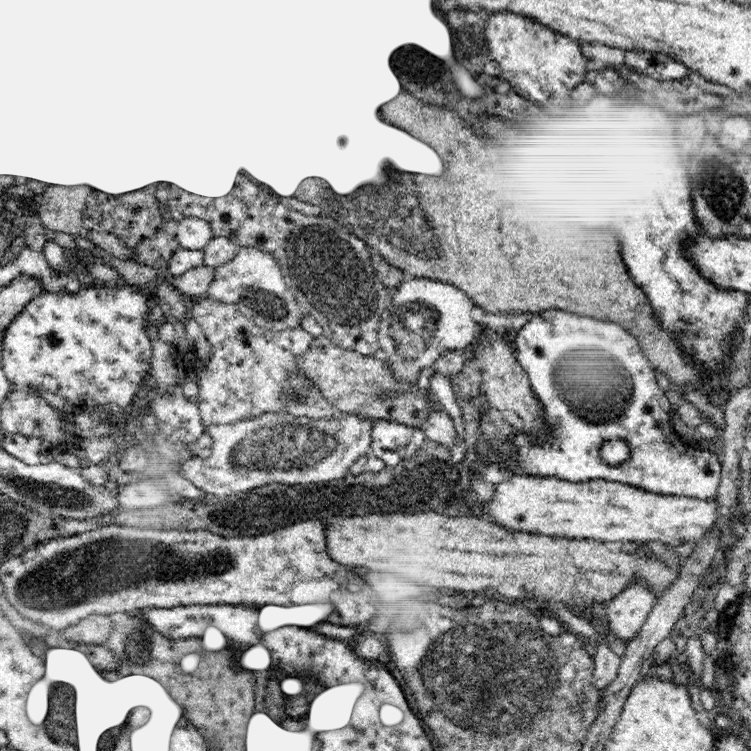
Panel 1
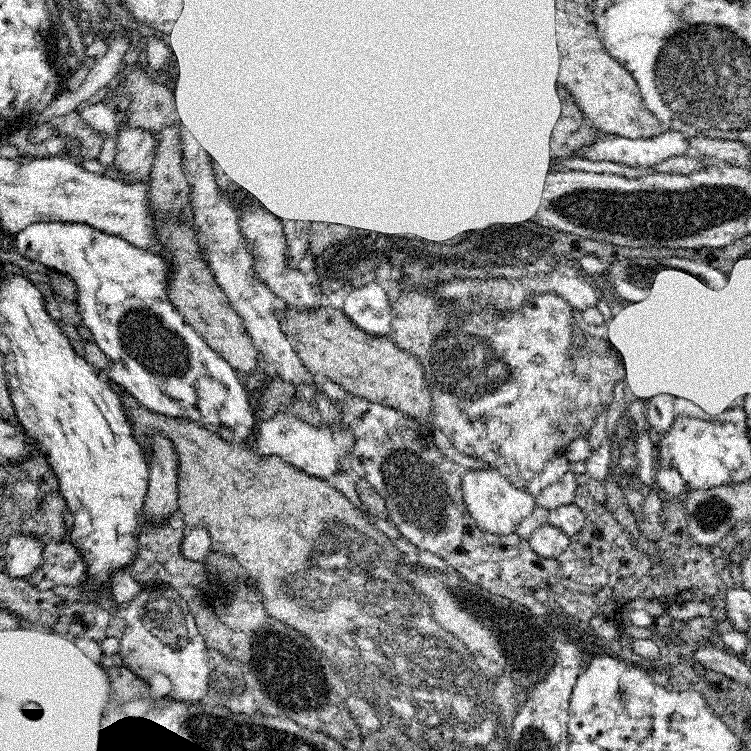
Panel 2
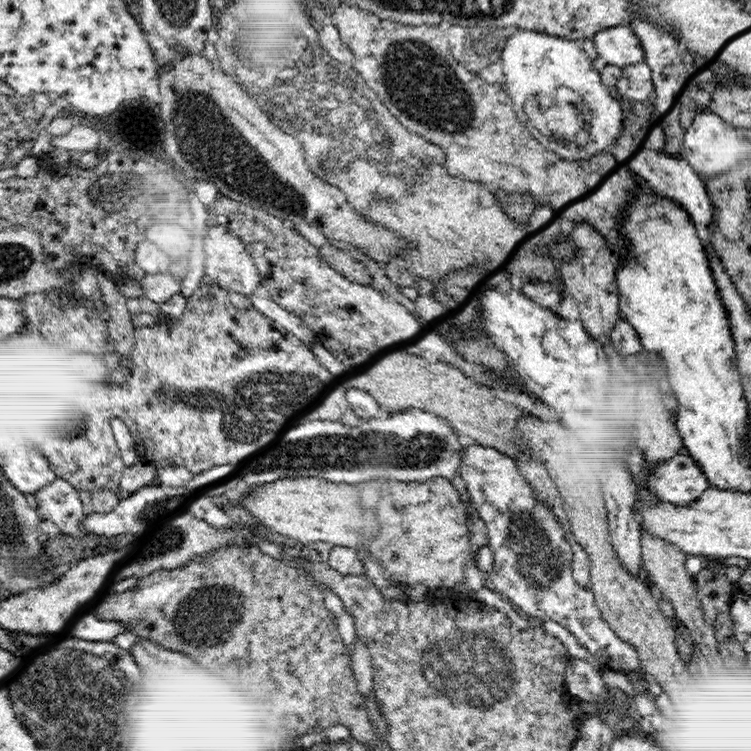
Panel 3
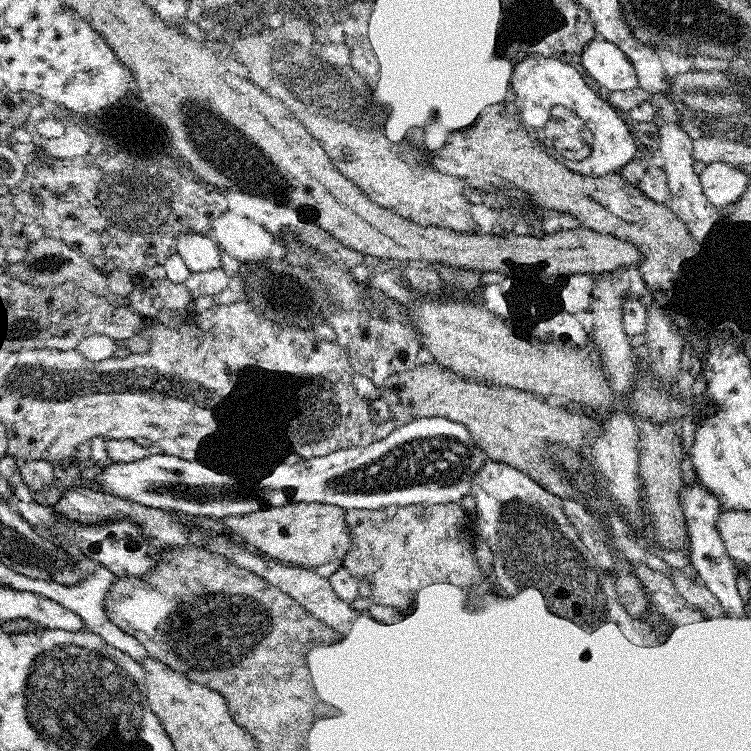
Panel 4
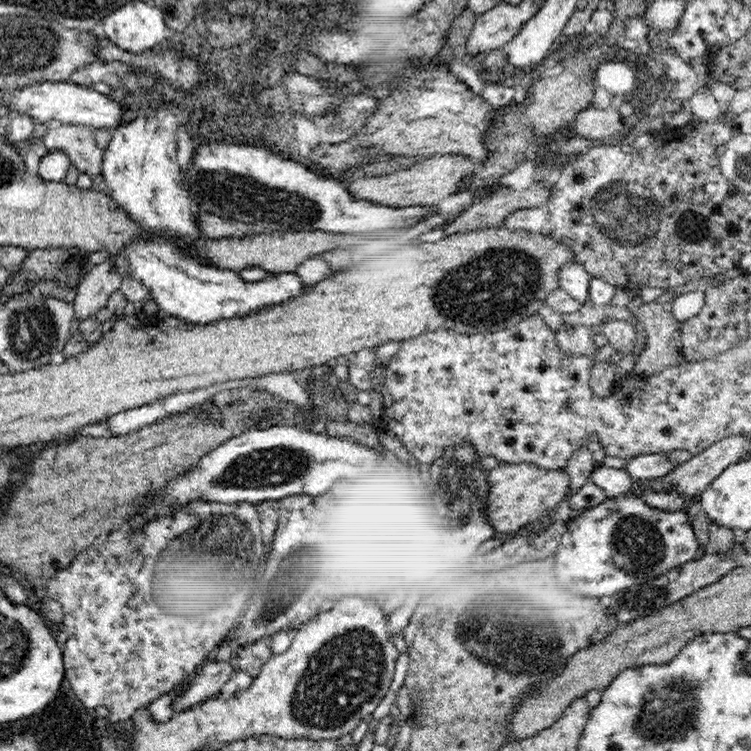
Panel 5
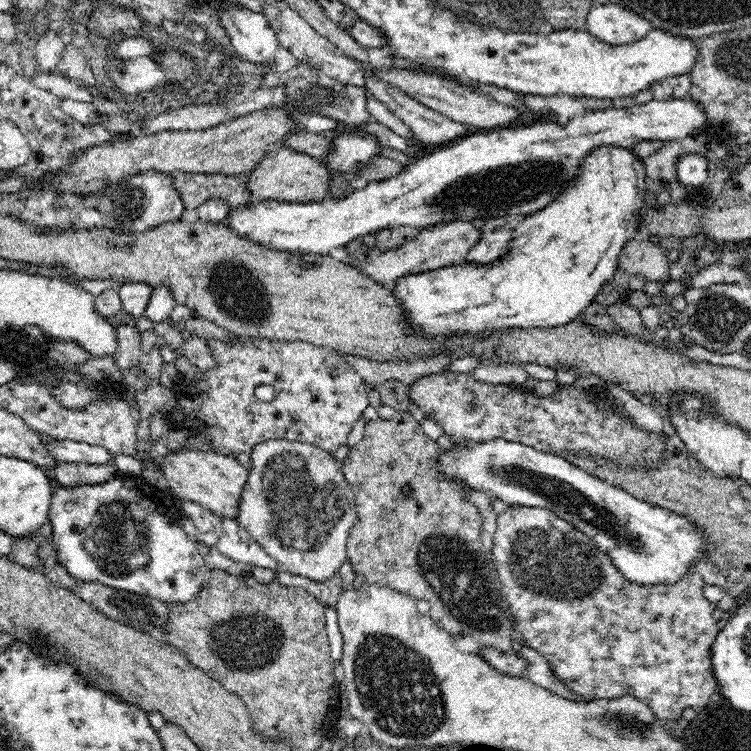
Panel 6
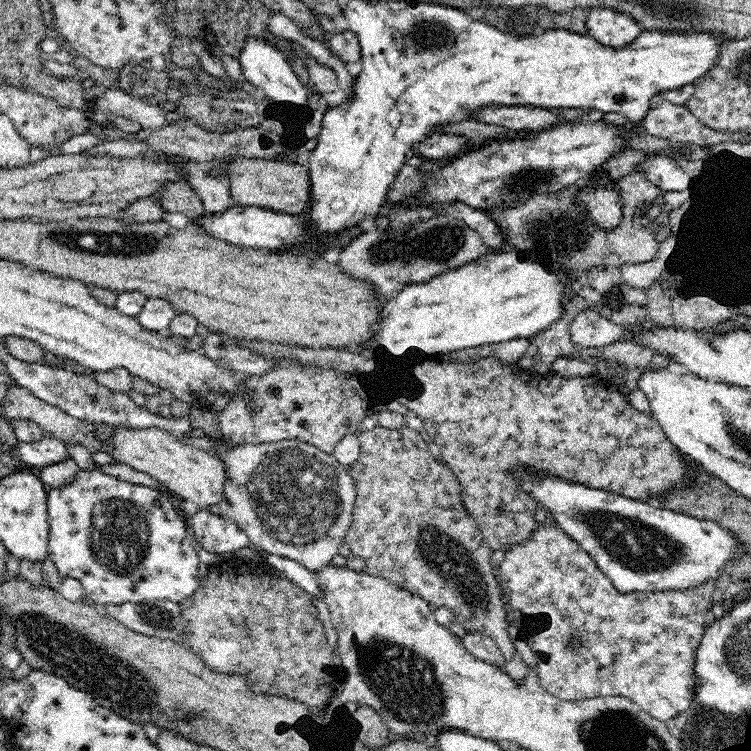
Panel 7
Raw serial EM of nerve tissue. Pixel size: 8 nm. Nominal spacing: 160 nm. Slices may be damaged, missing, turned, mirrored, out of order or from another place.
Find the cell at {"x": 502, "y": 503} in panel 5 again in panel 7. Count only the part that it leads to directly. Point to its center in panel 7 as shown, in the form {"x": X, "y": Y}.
{"x": 194, "y": 474}

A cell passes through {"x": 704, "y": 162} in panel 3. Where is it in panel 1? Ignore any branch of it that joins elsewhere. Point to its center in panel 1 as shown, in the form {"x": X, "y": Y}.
{"x": 736, "y": 131}

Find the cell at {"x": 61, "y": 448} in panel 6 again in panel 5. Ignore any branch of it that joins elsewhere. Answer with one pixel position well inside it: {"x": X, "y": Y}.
{"x": 655, "y": 466}

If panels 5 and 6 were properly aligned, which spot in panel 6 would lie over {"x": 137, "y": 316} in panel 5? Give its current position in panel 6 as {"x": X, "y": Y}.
{"x": 614, "y": 314}

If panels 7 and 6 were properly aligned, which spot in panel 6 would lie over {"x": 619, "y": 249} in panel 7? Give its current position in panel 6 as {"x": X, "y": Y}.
{"x": 626, "y": 244}

